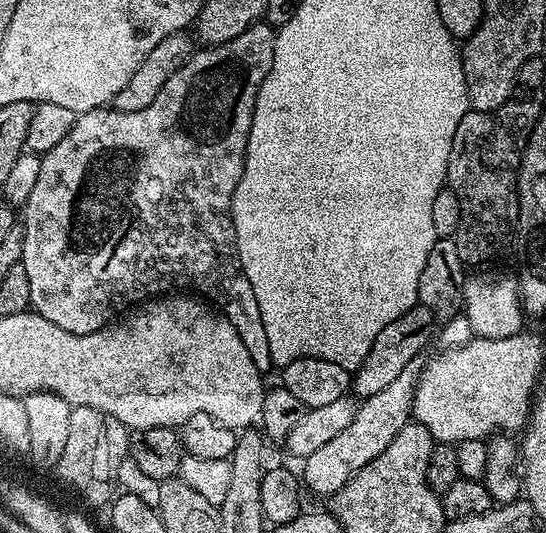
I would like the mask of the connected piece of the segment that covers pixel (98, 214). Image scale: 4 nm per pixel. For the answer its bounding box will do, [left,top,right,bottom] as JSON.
[20,21,275,373]

